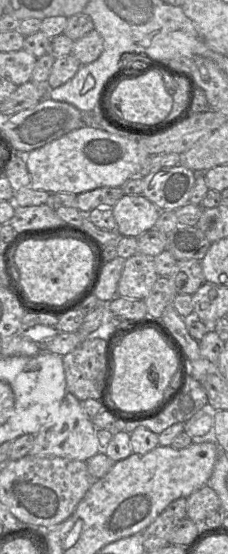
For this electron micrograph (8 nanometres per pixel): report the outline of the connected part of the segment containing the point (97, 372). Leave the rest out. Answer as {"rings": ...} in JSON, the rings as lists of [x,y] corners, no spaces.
{"rings":[[[103,334],[90,336],[63,356],[67,391],[80,401],[99,397],[105,375],[105,345]]]}

